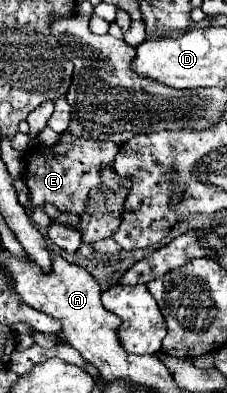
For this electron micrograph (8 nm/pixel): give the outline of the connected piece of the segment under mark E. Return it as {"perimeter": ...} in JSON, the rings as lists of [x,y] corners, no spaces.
{"perimeter":[[[63,132],[59,136],[57,144],[53,144],[49,148],[37,146],[35,154],[29,154],[33,158],[25,158],[25,168],[21,172],[21,178],[29,190],[29,202],[33,206],[53,204],[61,212],[75,214],[87,212],[89,190],[103,188],[101,168],[111,166],[117,152],[119,152],[119,146],[115,142],[81,138],[71,132]]]}

